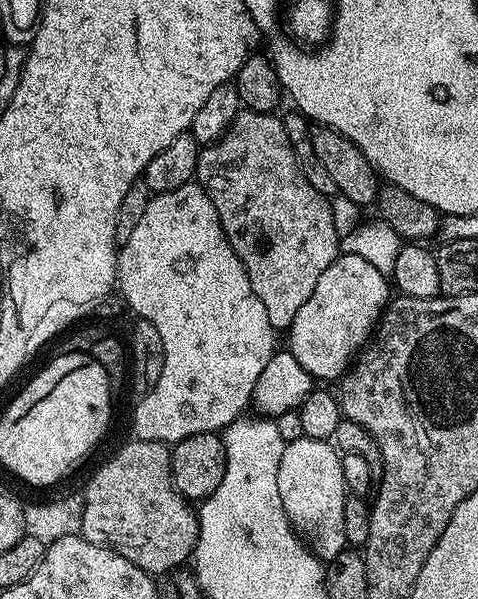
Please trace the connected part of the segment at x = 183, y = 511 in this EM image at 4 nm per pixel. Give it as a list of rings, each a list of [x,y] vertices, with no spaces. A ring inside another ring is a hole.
[[[133,439],[130,445],[125,445],[93,478],[89,481],[89,490],[83,493],[84,510],[82,513],[82,523],[80,526],[80,536],[86,537],[91,543],[96,545],[106,545],[108,549],[116,549],[118,553],[122,553],[124,557],[131,563],[135,563],[143,571],[160,575],[168,571],[176,570],[178,567],[186,564],[188,557],[189,560],[194,556],[197,547],[197,532],[199,530],[199,513],[196,508],[193,509],[187,498],[177,489],[173,482],[173,458],[171,456],[171,449],[164,441],[142,441],[140,439]]]

